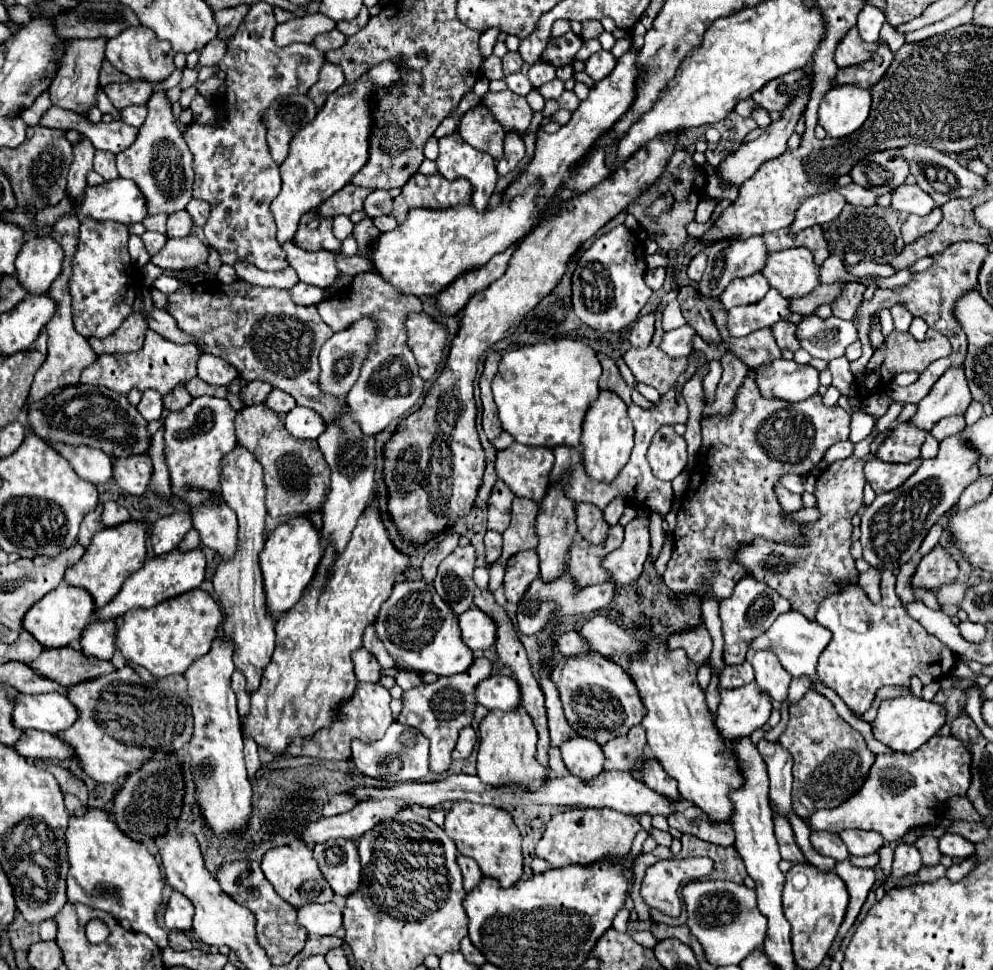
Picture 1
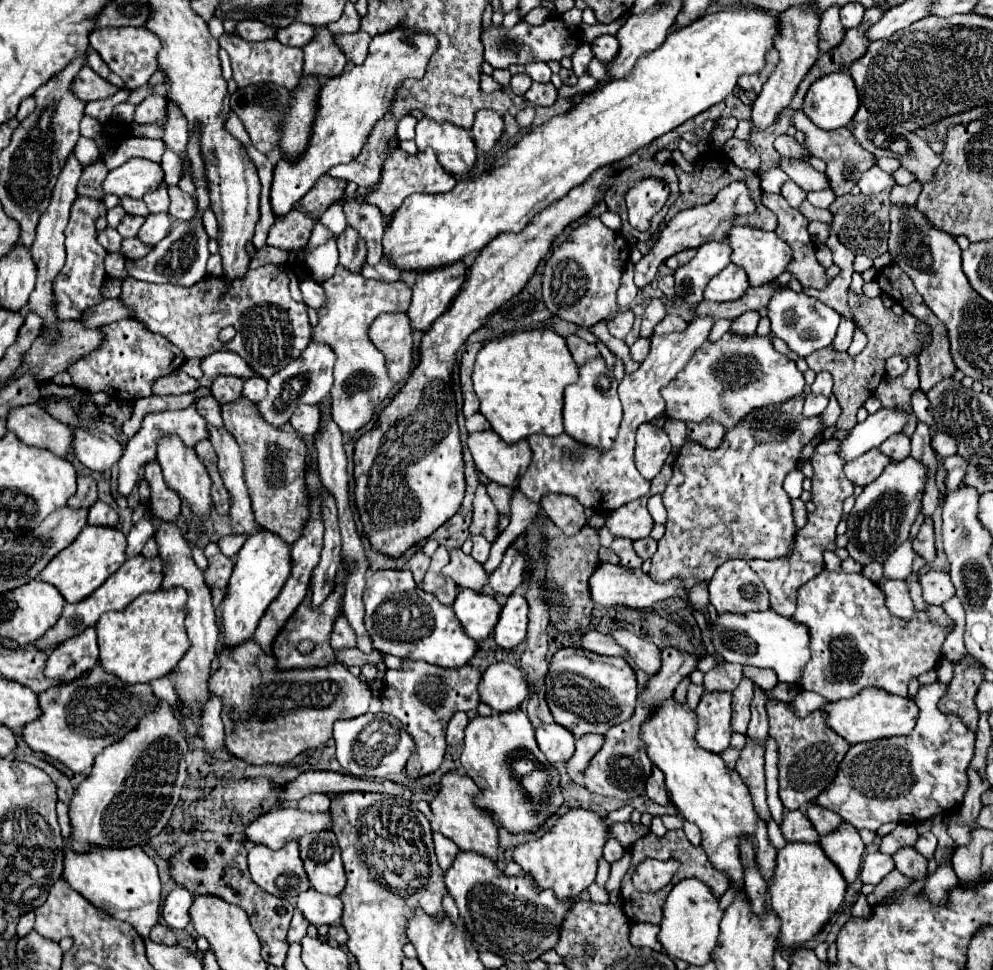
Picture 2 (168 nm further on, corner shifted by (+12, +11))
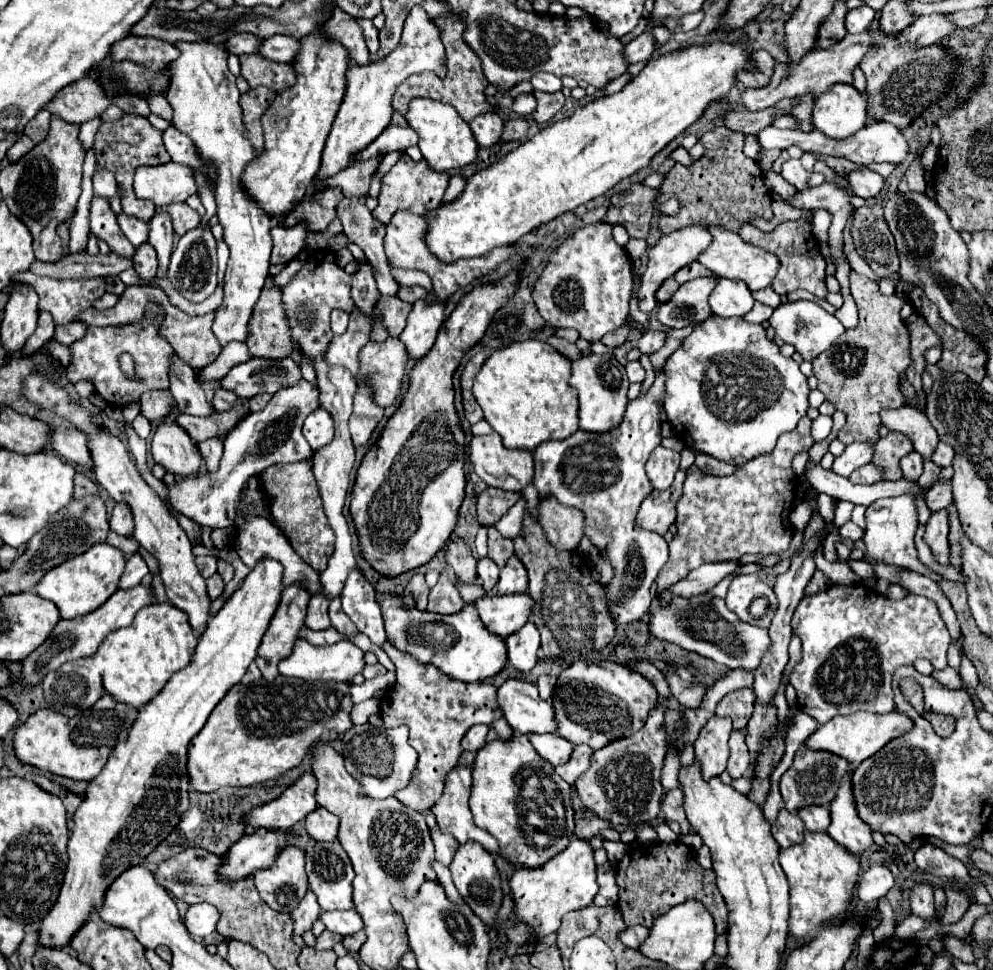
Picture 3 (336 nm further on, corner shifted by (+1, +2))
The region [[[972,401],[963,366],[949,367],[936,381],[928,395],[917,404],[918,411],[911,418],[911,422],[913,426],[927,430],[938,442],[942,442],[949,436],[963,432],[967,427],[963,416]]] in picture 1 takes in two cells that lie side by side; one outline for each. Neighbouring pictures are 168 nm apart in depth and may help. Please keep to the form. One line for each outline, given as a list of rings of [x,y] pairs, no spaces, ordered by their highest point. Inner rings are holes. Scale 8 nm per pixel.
[[[963,366],[949,367],[917,404],[918,411],[911,422],[913,426],[929,432],[944,417],[964,416],[972,401]]]
[[[953,415],[937,421],[932,430],[929,431],[929,434],[933,435],[938,442],[942,442],[943,439],[949,436],[963,432],[966,427],[967,425],[962,415]]]

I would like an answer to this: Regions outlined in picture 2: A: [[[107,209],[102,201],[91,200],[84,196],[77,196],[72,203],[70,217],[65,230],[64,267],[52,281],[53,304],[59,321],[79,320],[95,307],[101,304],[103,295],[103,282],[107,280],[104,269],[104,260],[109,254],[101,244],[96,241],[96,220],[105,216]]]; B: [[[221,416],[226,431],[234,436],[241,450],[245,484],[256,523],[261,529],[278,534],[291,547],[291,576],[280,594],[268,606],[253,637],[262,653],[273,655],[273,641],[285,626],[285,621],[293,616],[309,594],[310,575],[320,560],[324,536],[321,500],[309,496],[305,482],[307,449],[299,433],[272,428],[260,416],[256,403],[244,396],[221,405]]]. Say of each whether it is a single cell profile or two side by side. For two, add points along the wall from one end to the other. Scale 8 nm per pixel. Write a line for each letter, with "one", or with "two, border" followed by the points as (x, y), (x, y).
A: one
B: two, border (311, 498), (308, 508), (309, 518), (304, 525), (302, 534), (290, 546)

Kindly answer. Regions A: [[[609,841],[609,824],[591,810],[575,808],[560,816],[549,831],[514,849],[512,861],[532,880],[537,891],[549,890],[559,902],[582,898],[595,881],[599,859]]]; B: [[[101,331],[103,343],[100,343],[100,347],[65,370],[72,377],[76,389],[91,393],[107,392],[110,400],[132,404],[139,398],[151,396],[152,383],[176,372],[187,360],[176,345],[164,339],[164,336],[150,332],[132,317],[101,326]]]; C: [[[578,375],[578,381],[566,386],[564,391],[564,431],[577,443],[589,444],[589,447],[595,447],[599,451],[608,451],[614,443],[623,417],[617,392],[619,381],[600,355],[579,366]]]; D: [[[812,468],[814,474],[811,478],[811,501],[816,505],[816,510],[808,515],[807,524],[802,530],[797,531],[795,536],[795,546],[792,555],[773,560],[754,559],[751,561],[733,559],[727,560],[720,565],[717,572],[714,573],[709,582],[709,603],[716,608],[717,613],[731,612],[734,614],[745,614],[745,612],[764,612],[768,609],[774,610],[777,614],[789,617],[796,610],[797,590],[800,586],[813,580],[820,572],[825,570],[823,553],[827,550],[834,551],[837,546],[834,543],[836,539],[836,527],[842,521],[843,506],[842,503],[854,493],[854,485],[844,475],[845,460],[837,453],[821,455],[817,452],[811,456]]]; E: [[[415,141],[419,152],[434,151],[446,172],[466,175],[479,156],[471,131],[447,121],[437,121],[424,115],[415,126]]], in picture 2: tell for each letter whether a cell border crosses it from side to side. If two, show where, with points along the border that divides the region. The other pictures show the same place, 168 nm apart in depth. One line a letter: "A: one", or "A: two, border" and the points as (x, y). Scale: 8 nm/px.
A: one
B: one
C: one
D: two, border (749, 561), (748, 564), (765, 587), (770, 608)
E: one

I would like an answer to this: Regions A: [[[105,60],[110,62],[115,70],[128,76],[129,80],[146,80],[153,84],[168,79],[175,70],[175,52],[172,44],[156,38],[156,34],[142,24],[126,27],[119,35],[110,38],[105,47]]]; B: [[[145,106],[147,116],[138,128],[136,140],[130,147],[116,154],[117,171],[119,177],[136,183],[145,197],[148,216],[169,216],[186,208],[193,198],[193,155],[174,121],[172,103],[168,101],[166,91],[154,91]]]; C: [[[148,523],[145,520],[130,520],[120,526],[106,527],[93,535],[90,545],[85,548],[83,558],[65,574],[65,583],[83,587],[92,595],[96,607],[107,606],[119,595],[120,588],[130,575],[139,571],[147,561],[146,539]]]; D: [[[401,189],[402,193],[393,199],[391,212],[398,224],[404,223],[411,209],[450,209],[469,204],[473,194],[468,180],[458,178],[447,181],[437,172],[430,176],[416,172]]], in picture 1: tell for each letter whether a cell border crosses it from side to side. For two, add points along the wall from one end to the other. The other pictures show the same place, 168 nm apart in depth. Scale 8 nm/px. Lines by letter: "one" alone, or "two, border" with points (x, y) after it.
A: one
B: one
C: one
D: one

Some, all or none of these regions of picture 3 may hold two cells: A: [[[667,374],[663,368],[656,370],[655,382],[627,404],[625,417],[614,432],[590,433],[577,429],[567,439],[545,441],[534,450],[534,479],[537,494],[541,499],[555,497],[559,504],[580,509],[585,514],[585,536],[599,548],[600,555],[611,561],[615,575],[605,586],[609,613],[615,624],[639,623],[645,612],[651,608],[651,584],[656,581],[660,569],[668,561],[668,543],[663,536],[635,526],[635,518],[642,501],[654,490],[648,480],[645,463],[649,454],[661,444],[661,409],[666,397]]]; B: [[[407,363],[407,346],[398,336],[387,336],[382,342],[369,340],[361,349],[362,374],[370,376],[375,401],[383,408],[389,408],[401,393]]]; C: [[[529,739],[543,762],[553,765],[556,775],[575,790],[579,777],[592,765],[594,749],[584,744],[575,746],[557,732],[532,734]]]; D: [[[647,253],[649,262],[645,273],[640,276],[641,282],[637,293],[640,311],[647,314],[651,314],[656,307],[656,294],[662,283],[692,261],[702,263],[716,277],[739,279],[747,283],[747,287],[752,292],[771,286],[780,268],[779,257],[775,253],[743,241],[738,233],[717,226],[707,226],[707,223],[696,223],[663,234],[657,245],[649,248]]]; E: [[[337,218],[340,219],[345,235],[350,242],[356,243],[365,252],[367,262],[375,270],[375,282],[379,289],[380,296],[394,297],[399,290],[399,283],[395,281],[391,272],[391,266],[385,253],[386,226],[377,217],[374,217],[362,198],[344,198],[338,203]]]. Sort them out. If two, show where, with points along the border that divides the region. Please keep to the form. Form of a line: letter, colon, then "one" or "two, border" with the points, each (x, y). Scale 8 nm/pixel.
A: one
B: one
C: two, border (576, 746), (572, 750), (567, 762), (554, 767)
D: two, border (709, 226), (708, 229), (711, 235), (710, 245), (696, 259)
E: one

